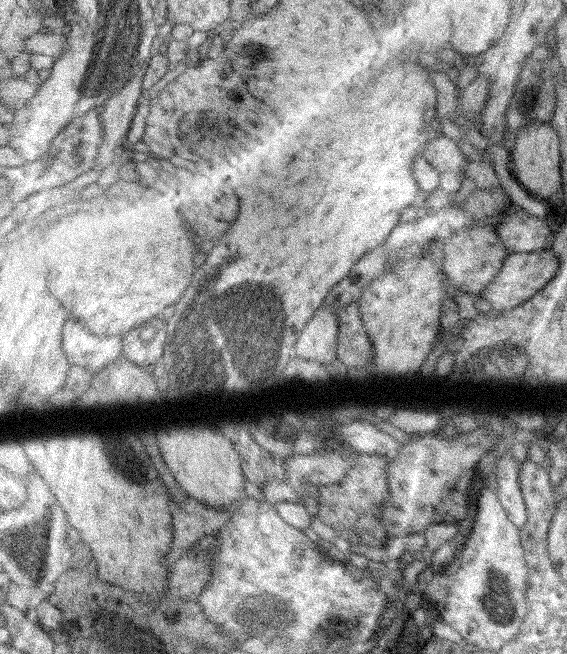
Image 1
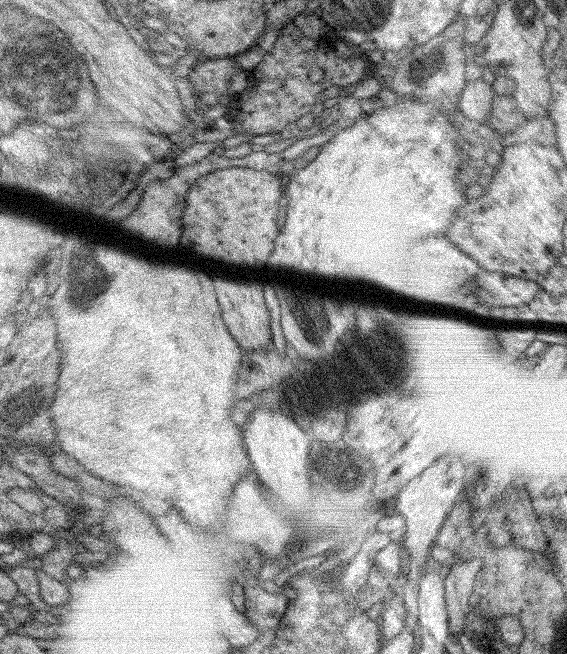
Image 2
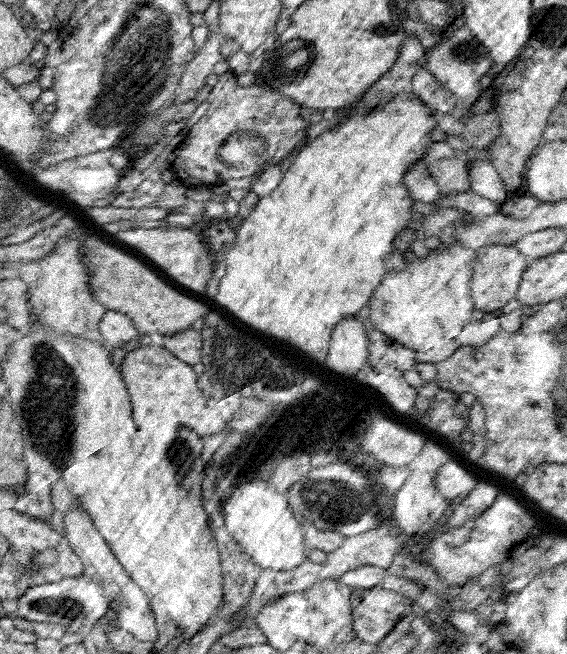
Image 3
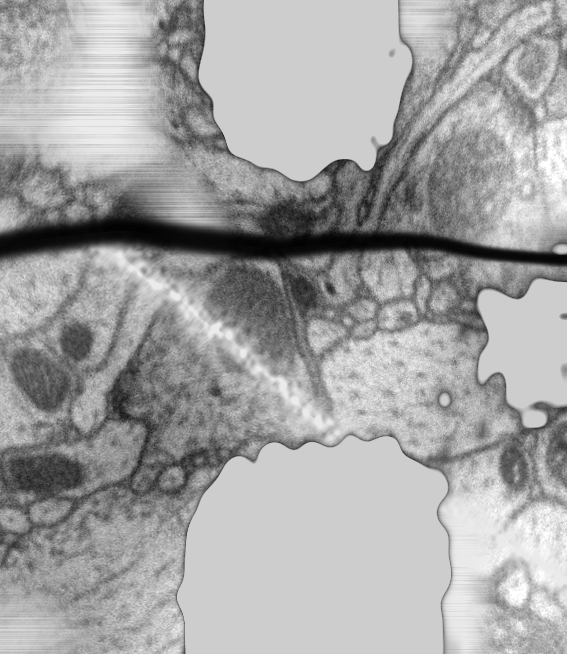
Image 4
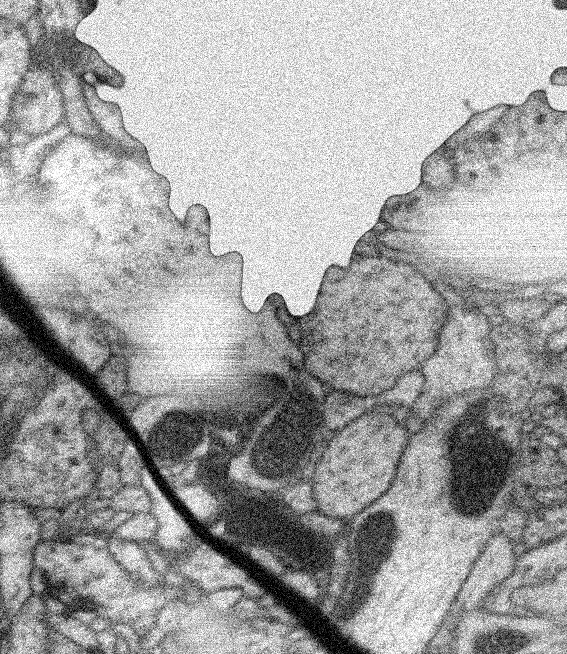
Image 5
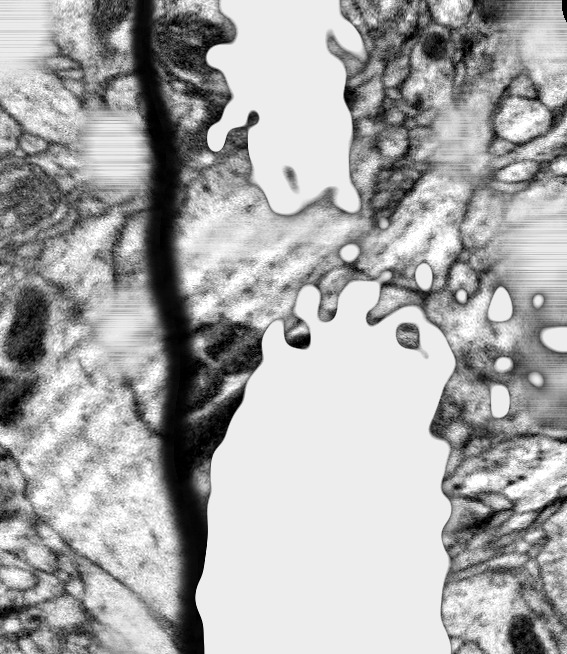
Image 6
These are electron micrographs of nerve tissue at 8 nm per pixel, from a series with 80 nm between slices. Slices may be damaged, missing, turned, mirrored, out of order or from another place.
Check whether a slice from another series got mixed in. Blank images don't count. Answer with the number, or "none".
4

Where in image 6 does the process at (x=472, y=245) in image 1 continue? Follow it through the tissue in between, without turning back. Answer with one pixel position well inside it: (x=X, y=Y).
(x=488, y=208)

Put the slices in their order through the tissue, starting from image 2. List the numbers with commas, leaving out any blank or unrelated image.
2, 6, 3, 5, 1

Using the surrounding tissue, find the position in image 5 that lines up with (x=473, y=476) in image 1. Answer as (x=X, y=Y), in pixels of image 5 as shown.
(x=44, y=575)

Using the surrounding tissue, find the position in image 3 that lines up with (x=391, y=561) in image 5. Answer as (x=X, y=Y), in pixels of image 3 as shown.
(x=166, y=492)

